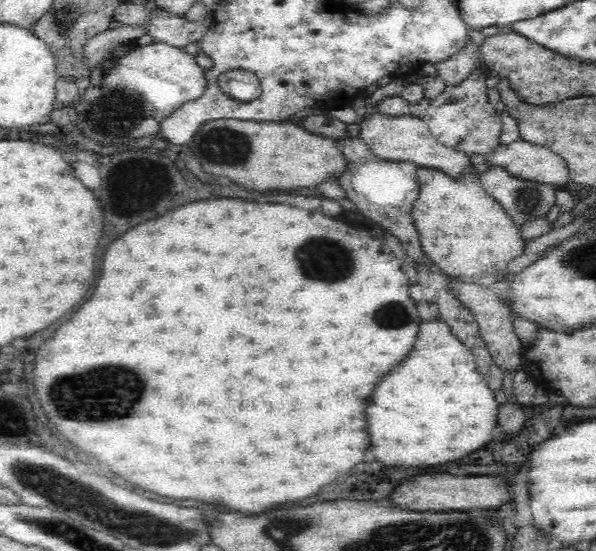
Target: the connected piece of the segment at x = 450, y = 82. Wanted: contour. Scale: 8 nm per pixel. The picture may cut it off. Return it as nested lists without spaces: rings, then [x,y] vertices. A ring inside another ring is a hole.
[[[472,42],[459,54],[436,64],[439,75],[447,86],[460,85],[472,72],[476,71],[476,45]]]

